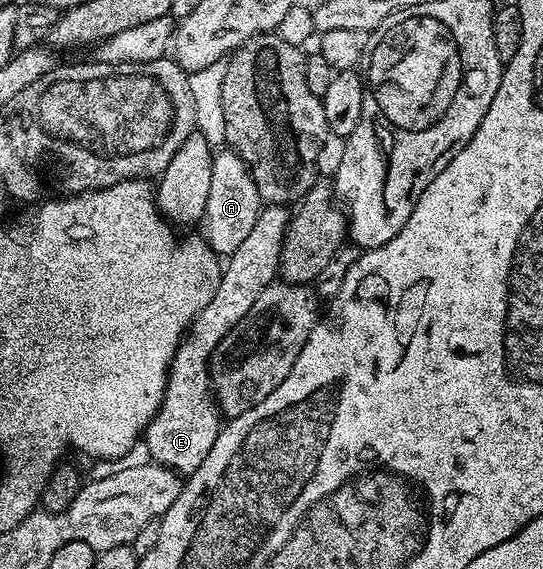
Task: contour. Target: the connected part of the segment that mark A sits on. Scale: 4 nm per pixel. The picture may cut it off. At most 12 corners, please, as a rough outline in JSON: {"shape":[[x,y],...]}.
{"shape":[[214,154],[210,248],[229,255],[257,223],[259,192],[239,154]]}

